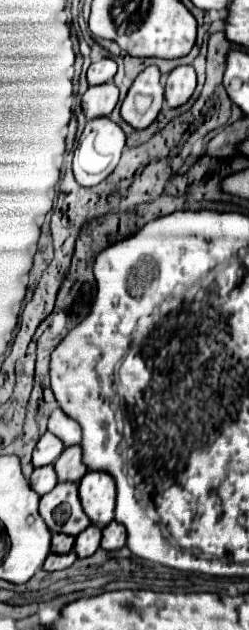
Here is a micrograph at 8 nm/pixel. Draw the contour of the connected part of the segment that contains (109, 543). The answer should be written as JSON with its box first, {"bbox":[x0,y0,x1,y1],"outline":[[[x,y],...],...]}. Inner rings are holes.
{"bbox":[101,521,127,551],"outline":[[[111,521],[105,529],[103,529],[103,539],[101,539],[101,547],[107,549],[107,551],[113,551],[113,549],[121,549],[125,545],[125,539],[127,539],[127,533],[125,533],[125,527],[117,521]]]}

